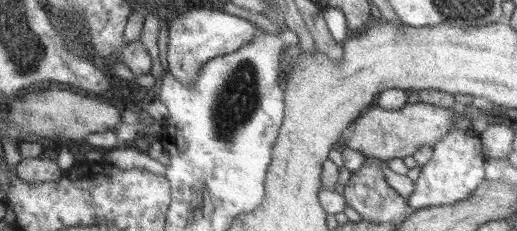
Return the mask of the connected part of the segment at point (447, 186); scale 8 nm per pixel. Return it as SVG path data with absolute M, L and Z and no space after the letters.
M452 128L447 136L432 146L431 160L421 167L416 180L417 192L408 196L407 202L415 211L431 206L447 206L468 199L485 181L485 163L483 141L473 130L463 131Z

